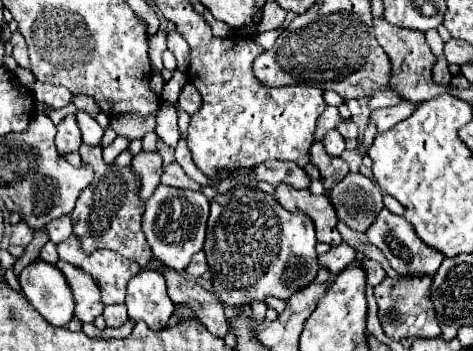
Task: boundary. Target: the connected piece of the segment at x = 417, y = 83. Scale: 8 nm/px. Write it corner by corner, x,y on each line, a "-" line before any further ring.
373,18
373,28
375,28
375,36
377,36
377,42
381,44
381,48
387,52
389,60
391,60
391,78
389,78
389,86
403,98
403,100
409,100
409,102
425,102
425,100
431,100
439,94
445,94
441,92
441,86
433,82
431,78
431,68
435,64
435,56
431,52
431,48
427,46
425,42
425,36
421,32
413,32
413,30
407,30
407,28
393,28
393,24
389,24
387,20
383,18

